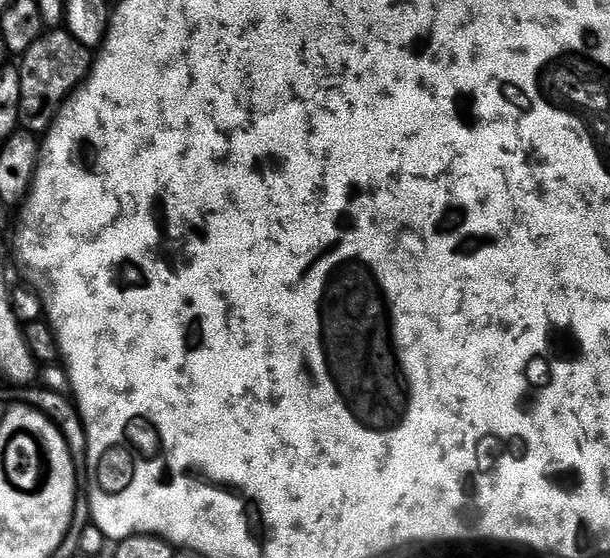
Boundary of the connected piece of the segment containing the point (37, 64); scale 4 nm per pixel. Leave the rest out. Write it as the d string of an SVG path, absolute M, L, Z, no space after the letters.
M58 27L44 31L22 53L20 61L23 62L18 62L17 65L21 83L20 126L27 131L46 130L49 125L48 114L58 110L67 97L75 91L79 82L91 69L92 60L92 50L88 46L77 43L77 39L73 39L73 35L67 32L66 28Z

